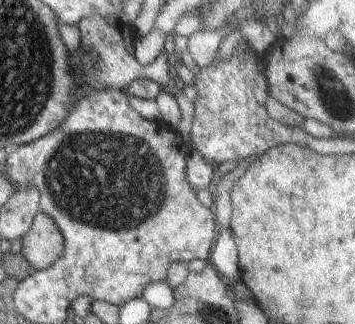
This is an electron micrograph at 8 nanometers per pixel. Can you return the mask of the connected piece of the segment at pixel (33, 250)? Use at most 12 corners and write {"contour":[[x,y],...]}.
{"contour":[[39,211],[21,238],[34,270],[49,268],[64,252],[64,235]]}

